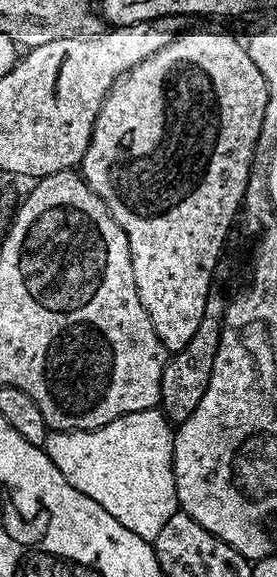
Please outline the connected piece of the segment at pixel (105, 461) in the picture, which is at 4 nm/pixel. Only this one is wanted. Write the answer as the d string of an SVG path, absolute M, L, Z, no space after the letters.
M149 408L148 410L140 410L132 414L117 416L112 422L108 422L104 426L100 426L91 432L51 431L49 435L47 435L44 447L48 458L52 458L56 470L60 470L60 474L64 474L64 478L73 488L80 490L80 494L88 494L88 498L92 498L92 502L100 502L100 506L104 506L104 510L108 510L108 514L112 514L112 518L116 518L116 522L128 526L128 530L140 534L140 538L153 542L156 538L156 534L160 534L160 526L164 526L164 522L168 522L168 518L172 518L172 514L179 511L176 482L174 481L174 446L173 443L168 442L166 426L168 427L168 419L162 408Z

